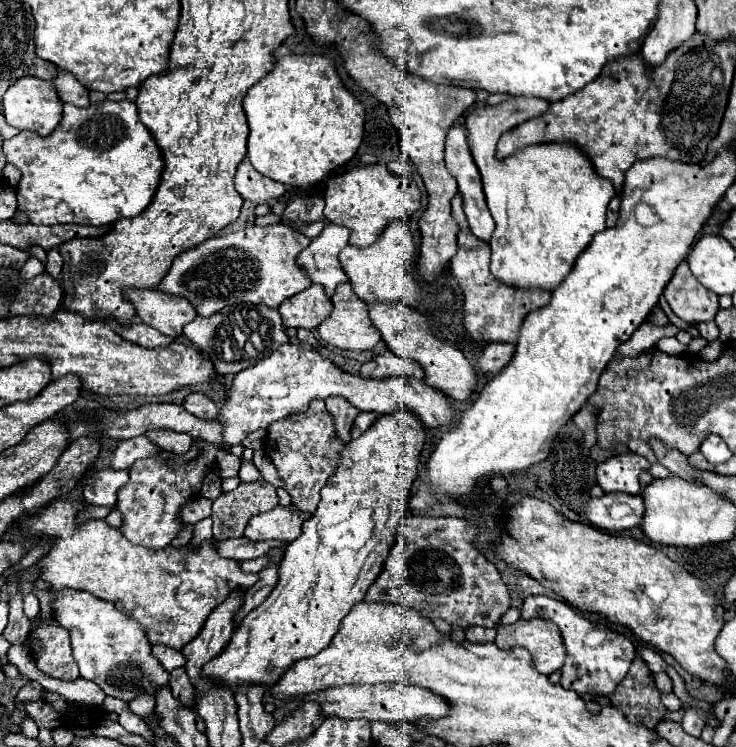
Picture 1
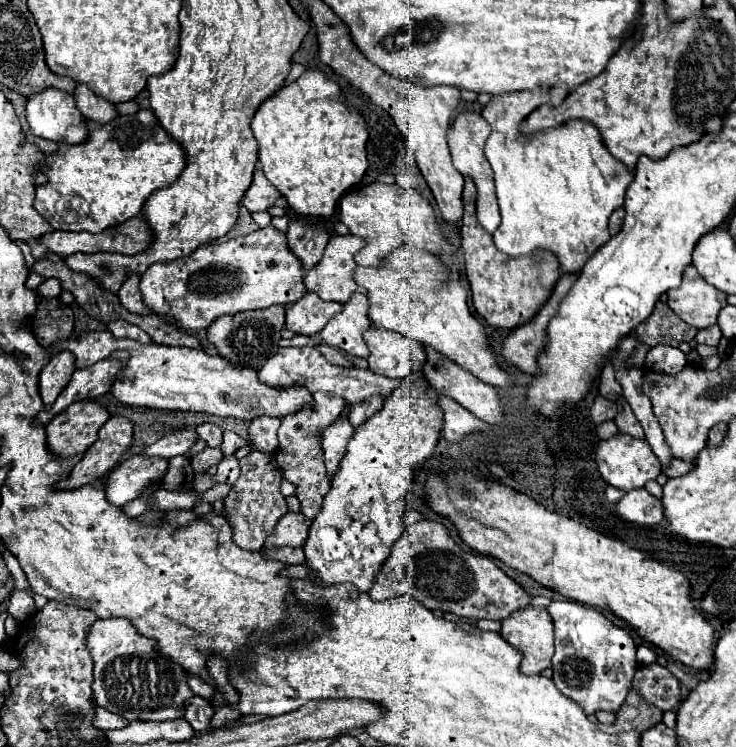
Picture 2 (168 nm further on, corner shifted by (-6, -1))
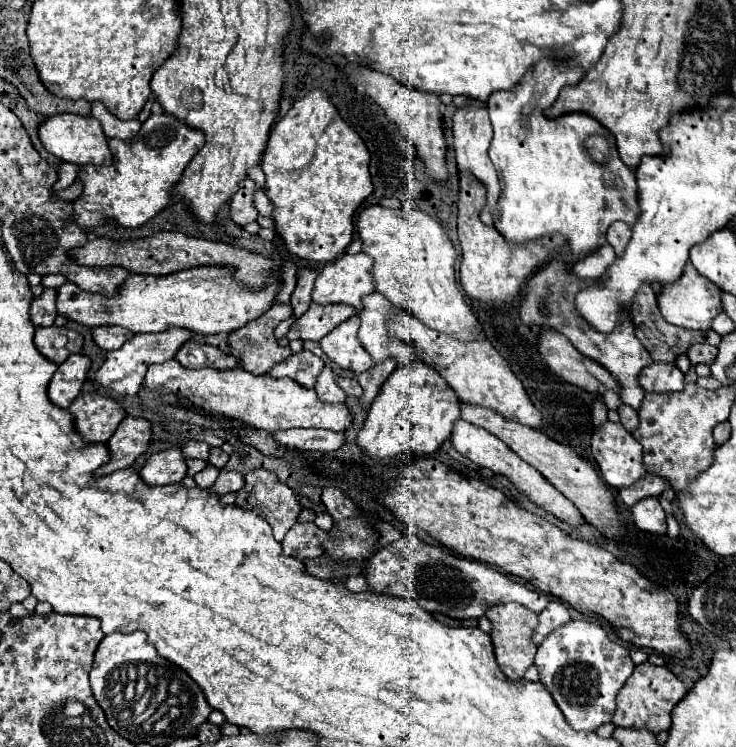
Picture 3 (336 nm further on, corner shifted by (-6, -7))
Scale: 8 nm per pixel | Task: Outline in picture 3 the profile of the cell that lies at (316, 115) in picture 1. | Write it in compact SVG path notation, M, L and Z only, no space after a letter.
M313 89L305 97L295 99L285 117L277 119L265 147L261 169L267 177L265 191L275 203L273 219L277 225L277 233L283 237L287 251L301 259L317 263L327 263L339 257L353 239L351 217L355 209L365 201L365 197L373 191L373 183L369 173L369 151L363 139L351 125L347 125L339 117L325 91Z

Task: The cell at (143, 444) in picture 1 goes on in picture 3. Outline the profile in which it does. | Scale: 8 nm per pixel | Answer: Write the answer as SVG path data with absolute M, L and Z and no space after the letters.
M189 441L181 447L181 453L185 459L207 459L209 455L209 445L203 441Z

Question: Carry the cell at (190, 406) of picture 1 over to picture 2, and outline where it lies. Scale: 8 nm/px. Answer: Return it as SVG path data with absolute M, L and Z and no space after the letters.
M203 423L195 429L199 433L199 437L207 443L207 447L221 447L223 443L223 431L217 425L211 423Z

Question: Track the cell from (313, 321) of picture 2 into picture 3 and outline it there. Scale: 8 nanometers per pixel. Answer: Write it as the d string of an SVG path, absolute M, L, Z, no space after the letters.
M311 303L309 311L303 313L287 333L287 339L309 339L321 341L329 331L333 331L339 323L355 315L353 307L347 305L317 305Z

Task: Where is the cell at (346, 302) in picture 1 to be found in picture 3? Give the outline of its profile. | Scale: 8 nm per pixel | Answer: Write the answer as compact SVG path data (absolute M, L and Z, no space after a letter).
M353 315L319 341L321 349L331 361L345 369L353 369L355 373L361 373L371 367L371 357L367 355L367 351L363 351L363 345L357 341L359 323L359 317Z

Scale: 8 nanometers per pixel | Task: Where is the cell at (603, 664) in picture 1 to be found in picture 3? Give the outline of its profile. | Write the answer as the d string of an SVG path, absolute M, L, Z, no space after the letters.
M571 619L551 631L537 651L535 665L541 683L547 685L571 727L579 731L595 731L599 725L611 721L617 693L635 669L629 651L621 643L615 643L599 623L583 619Z

